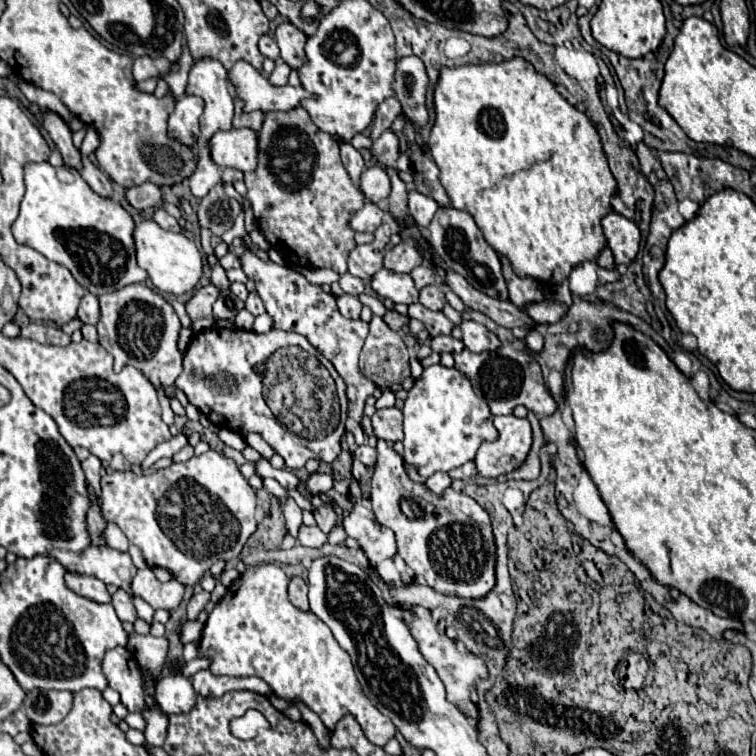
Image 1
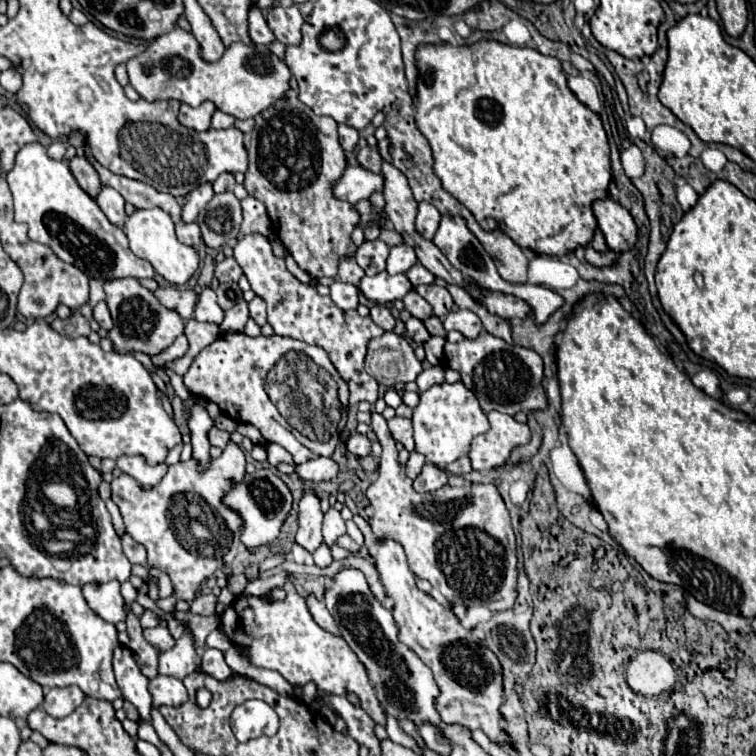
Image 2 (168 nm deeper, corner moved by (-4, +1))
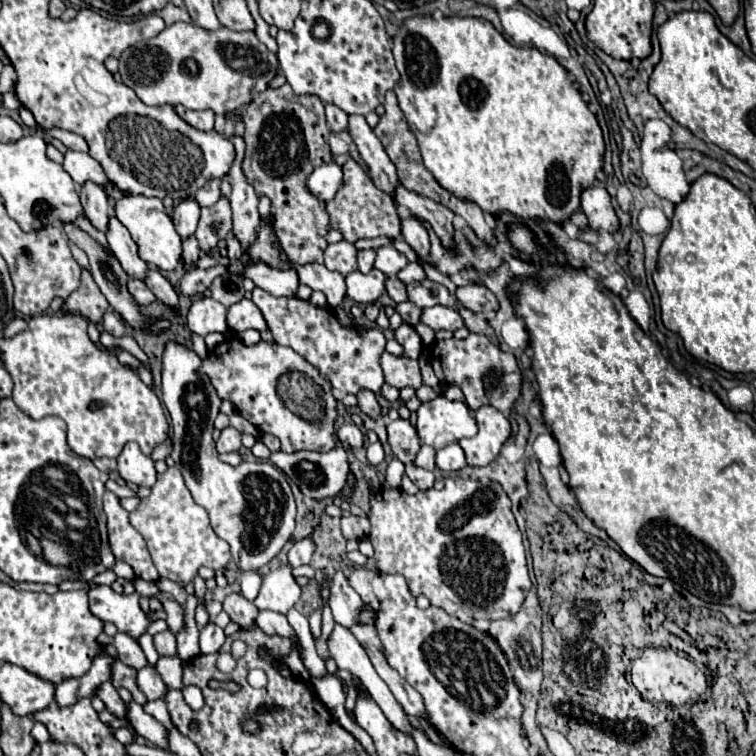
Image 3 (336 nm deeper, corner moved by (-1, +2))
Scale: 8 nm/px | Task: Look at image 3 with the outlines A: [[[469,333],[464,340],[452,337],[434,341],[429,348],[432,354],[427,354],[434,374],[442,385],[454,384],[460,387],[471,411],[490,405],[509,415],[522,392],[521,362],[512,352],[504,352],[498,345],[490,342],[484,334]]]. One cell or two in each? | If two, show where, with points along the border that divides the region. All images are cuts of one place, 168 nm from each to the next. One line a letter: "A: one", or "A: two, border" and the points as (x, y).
A: one

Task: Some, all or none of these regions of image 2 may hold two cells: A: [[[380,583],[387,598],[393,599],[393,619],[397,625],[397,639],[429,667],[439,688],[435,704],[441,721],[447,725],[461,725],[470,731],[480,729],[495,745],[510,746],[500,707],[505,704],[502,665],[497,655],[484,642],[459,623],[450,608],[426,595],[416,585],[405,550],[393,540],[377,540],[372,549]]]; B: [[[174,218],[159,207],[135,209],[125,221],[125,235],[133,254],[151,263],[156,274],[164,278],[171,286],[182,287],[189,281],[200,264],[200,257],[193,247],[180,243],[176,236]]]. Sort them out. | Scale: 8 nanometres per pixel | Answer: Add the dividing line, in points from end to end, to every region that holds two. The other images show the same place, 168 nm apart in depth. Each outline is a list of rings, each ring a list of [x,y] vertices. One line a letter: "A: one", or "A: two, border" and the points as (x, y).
A: one
B: one

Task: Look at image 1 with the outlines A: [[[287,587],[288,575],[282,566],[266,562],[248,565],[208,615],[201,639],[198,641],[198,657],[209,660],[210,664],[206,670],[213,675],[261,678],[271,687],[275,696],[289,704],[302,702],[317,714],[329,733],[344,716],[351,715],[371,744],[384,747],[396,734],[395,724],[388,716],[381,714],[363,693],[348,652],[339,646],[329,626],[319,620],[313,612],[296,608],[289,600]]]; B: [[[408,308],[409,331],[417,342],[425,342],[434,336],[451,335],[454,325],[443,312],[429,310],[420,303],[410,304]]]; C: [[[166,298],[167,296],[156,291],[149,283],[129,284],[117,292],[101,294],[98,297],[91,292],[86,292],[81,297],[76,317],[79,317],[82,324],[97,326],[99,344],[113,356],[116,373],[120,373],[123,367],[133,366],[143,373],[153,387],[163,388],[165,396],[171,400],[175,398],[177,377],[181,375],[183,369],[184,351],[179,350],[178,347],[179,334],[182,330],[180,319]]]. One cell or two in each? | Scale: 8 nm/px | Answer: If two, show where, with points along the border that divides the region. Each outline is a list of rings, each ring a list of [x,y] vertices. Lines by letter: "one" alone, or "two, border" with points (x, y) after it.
A: one
B: two, border (410, 319), (418, 319), (431, 337)
C: two, border (98, 297), (99, 317), (96, 325)

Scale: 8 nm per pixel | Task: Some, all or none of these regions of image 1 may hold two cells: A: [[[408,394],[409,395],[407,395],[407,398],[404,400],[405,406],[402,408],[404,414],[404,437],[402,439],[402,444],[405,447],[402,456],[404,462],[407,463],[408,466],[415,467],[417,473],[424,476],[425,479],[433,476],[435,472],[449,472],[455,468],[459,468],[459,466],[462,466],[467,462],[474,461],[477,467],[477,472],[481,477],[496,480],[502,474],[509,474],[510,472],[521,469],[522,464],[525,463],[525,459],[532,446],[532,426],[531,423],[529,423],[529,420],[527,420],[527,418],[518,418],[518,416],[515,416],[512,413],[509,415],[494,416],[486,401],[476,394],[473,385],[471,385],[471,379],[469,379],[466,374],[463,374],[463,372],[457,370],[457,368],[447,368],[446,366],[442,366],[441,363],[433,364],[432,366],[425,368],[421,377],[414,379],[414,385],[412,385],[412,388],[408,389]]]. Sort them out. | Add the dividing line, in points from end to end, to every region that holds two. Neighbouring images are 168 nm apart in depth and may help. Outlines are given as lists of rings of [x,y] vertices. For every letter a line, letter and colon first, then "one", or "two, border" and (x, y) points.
A: two, border (494, 416), (492, 424), (497, 430), (497, 438), (485, 441), (477, 449), (474, 461)

